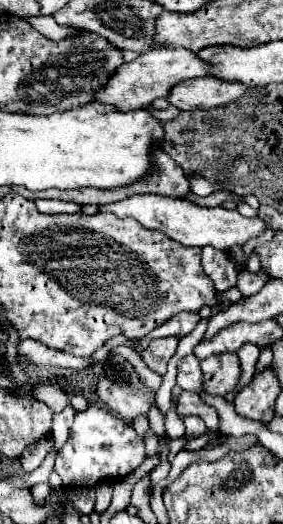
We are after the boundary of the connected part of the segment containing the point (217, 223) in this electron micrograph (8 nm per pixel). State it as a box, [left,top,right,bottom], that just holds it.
[99,195,267,251]

